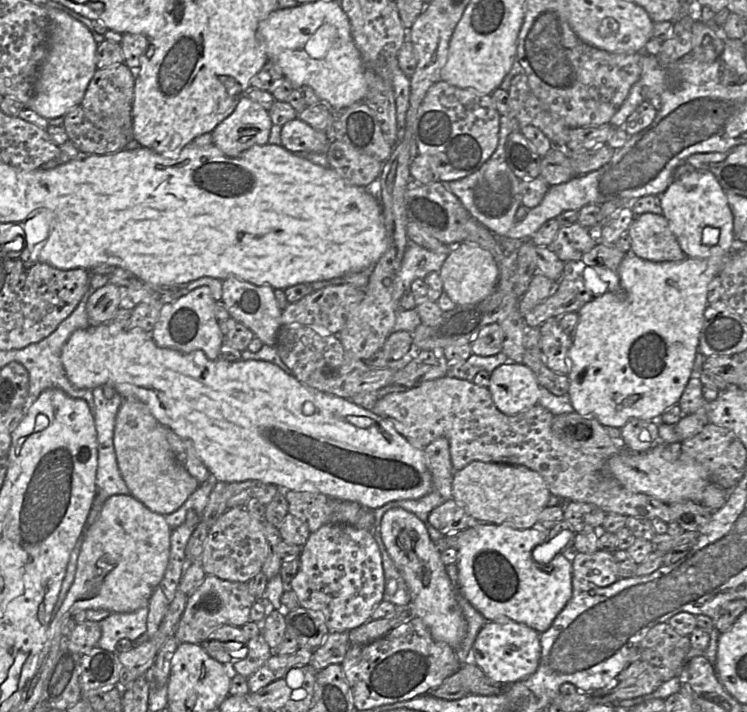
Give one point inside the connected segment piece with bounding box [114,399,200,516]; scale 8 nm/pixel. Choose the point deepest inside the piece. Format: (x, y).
(148, 465)

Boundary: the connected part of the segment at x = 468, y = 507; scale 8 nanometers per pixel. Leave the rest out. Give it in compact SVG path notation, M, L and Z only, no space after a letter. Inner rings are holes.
M472 461L452 477L452 497L473 520L515 529L532 528L551 494L543 477L524 466Z

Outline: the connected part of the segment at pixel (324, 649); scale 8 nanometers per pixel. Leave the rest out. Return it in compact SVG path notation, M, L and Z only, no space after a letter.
M331 632L324 643L314 650L310 664L317 672L331 664L341 664L350 647L349 632Z

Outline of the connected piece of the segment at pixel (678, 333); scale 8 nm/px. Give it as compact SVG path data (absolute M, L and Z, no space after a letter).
M627 252L617 271L610 272L615 275L615 290L607 290L600 296L594 297L586 303L578 313L578 323L573 332L573 342L568 351L569 359L569 390L567 396L574 408L574 411L583 417L593 418L605 427L616 427L621 429L631 418L652 420L660 418L661 414L671 406L676 405L692 376L692 369L695 356L699 346L700 333L704 323L704 312L708 305L707 287L715 275L719 274L727 258L699 259L685 257L681 261L652 262L637 257L632 252Z

